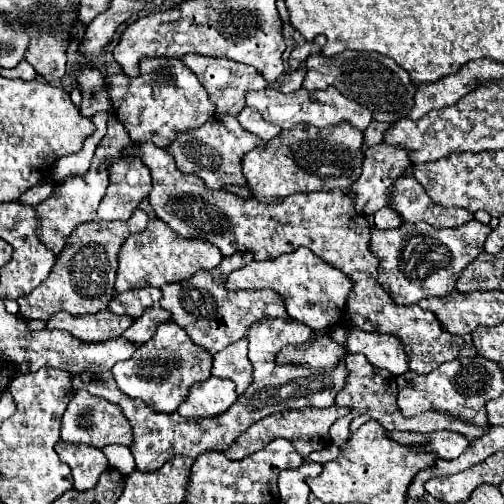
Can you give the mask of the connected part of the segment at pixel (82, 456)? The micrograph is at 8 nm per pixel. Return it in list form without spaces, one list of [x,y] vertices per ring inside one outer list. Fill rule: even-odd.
[[[60,441],[56,445],[56,453],[72,469],[74,487],[78,491],[92,489],[98,483],[98,477],[108,469],[108,459],[102,449],[90,445]]]

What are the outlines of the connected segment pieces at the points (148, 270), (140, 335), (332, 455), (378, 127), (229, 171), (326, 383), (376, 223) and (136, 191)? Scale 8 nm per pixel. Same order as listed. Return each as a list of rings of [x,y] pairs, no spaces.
[[[150,219],[142,233],[136,233],[124,241],[118,253],[118,271],[114,291],[124,293],[136,287],[162,287],[166,283],[176,283],[192,277],[196,271],[210,271],[222,261],[220,249],[208,241],[184,239],[174,233],[164,221]]]
[[[156,303],[152,309],[146,309],[146,311],[130,325],[128,331],[124,331],[124,339],[126,339],[126,341],[132,341],[132,343],[136,343],[136,345],[146,343],[146,341],[154,335],[158,323],[160,323],[160,321],[168,321],[168,319],[170,319],[170,313],[164,311],[164,309],[160,309],[160,305]]]
[[[328,445],[328,447],[320,449],[320,451],[314,451],[314,453],[310,453],[310,455],[308,455],[308,459],[324,465],[324,463],[328,463],[328,461],[336,459],[336,455],[338,455],[338,449],[340,449],[340,447],[336,447],[336,445]]]
[[[372,121],[372,125],[363,132],[363,139],[369,146],[376,145],[382,142],[382,133],[388,129],[390,125],[386,123]]]
[[[212,117],[212,121],[208,121],[208,125],[202,125],[200,129],[180,133],[180,137],[176,137],[176,141],[172,141],[172,145],[168,145],[168,149],[164,151],[172,153],[176,167],[182,173],[198,175],[210,189],[222,189],[224,185],[230,185],[230,183],[236,183],[236,185],[246,183],[242,175],[240,159],[244,153],[248,153],[260,143],[262,141],[256,135],[240,127],[236,117]]]
[[[260,321],[248,329],[248,349],[250,349],[250,363],[254,367],[254,381],[250,385],[250,391],[240,395],[236,399],[236,405],[228,409],[228,413],[222,413],[222,417],[202,417],[202,419],[188,419],[178,413],[156,413],[144,405],[144,401],[136,401],[132,397],[124,397],[120,393],[112,373],[80,373],[72,377],[72,389],[88,389],[92,395],[100,395],[112,403],[118,403],[126,417],[130,419],[134,427],[134,443],[130,451],[136,457],[136,469],[140,471],[156,471],[160,469],[168,459],[176,455],[188,455],[196,459],[202,451],[216,449],[224,451],[232,445],[232,441],[252,423],[256,423],[262,417],[282,413],[282,411],[292,411],[292,409],[302,409],[304,405],[308,407],[328,407],[334,403],[336,393],[344,387],[344,379],[348,375],[344,361],[330,371],[310,371],[298,365],[276,365],[276,353],[280,347],[288,343],[304,343],[312,335],[312,329],[306,327],[300,321]]]
[[[390,207],[380,209],[380,211],[372,213],[372,215],[368,215],[366,219],[368,219],[370,225],[376,227],[376,229],[392,229],[392,227],[396,227],[396,225],[402,223],[402,219],[400,219],[400,217],[396,215],[396,211],[392,211]]]
[[[132,153],[116,157],[108,165],[110,173],[110,201],[102,201],[98,207],[98,221],[126,221],[138,203],[152,191],[152,179],[148,167],[140,163]]]

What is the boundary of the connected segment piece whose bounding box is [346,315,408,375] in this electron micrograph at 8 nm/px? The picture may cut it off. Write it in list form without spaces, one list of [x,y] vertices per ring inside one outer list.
[[[346,315],[346,349],[348,353],[362,353],[368,357],[368,361],[376,367],[388,369],[392,375],[402,375],[408,371],[408,359],[406,351],[400,345],[398,337],[386,335],[386,333],[362,333],[362,329],[356,329],[352,321],[348,321]]]

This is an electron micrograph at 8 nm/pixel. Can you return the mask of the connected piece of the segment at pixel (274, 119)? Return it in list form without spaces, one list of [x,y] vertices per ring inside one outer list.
[[[266,87],[262,91],[252,91],[246,95],[246,105],[250,109],[256,109],[268,123],[272,125],[278,125],[282,129],[292,129],[300,123],[308,123],[308,125],[314,125],[314,127],[328,127],[328,125],[338,125],[340,121],[348,121],[352,123],[354,127],[358,127],[360,131],[364,131],[368,127],[368,123],[372,121],[372,113],[352,101],[352,99],[346,99],[338,89],[324,89],[324,91],[308,91],[308,89],[298,89],[298,91],[292,91],[292,93],[282,93],[280,89],[274,89],[274,87]]]

